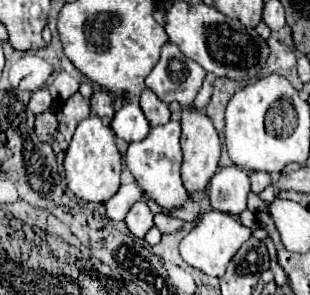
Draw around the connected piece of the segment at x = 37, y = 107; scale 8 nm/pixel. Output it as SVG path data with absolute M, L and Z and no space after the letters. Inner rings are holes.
M40 88L40 90L36 90L36 92L32 94L32 98L30 98L30 102L28 102L28 108L30 108L34 114L42 114L42 112L46 112L46 110L50 108L50 102L52 102L52 98L50 98L48 88Z

